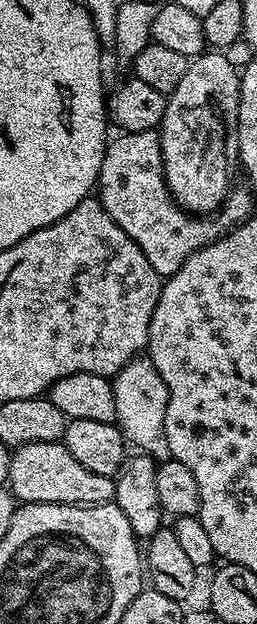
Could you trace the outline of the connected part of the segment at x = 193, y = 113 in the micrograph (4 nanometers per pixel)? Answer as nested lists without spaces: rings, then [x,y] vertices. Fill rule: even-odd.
[[[204,52],[190,59],[181,84],[169,95],[163,122],[157,129],[161,156],[163,157],[163,175],[169,192],[176,204],[188,214],[211,216],[227,200],[233,189],[231,173],[237,170],[239,160],[239,75],[240,71],[226,58],[223,52]]]

